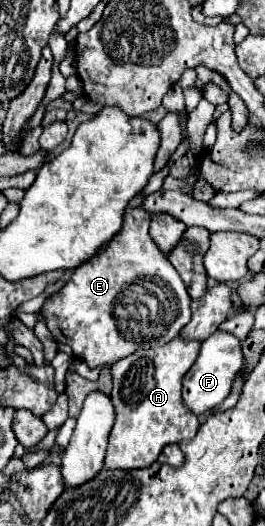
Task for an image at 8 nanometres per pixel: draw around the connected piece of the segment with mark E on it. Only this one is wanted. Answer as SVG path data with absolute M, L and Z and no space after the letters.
M127 207L123 213L123 229L115 239L101 251L101 255L95 255L85 263L85 267L77 267L71 279L41 307L41 315L53 339L57 343L67 343L73 349L73 355L85 361L91 369L113 365L139 349L165 345L189 323L191 299L167 255L149 237L149 217L151 215L143 207Z

